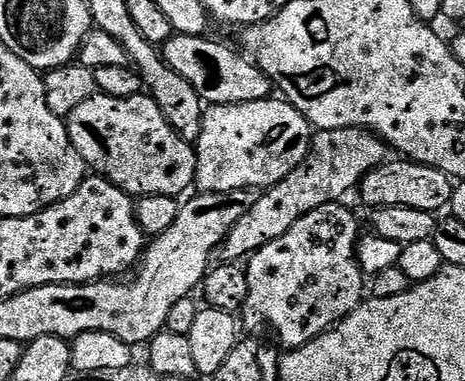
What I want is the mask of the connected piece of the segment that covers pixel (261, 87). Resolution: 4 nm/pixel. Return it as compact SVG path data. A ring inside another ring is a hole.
M177 34L168 38L163 44L163 57L169 67L209 106L234 106L235 104L251 104L274 93L275 87L270 78L252 58L246 56L240 49L232 50L221 42L216 42L210 36L195 34Z

